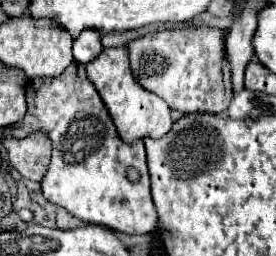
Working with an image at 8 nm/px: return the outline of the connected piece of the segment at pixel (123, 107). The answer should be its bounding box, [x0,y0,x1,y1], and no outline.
[85,48,173,142]

